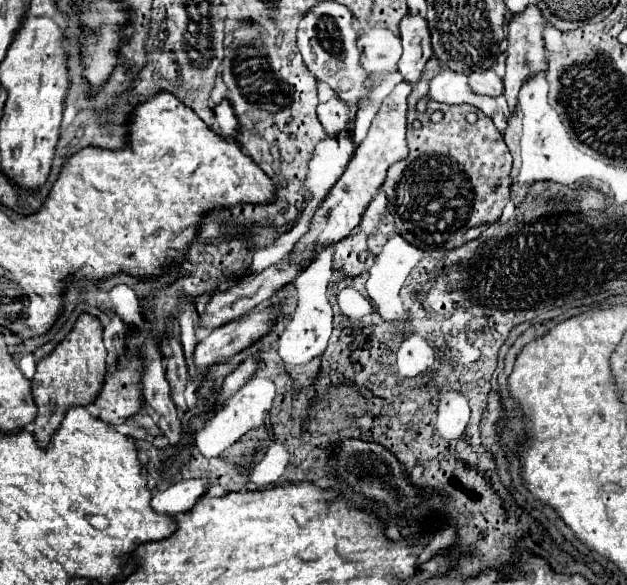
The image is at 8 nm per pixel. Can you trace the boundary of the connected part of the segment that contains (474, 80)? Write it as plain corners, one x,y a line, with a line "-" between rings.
494,70
472,72
468,76
468,84
474,94
484,94
484,96
500,96
504,90
502,80
494,74

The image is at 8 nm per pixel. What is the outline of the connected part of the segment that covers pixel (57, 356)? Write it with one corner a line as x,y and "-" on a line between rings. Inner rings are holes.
80,314
72,332
36,364
36,374
32,378
32,396
38,406
38,414
32,428
40,446
48,444
50,434
56,430
56,426
60,424
70,406
74,404
84,406
96,398
104,374
106,374
106,348
102,342
102,324
96,316

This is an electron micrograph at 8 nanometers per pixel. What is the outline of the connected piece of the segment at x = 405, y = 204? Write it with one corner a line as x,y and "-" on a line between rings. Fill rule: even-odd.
432,54
422,78
414,82
408,98
408,156
390,166
382,184
396,232
420,250
452,250
464,244
466,230
482,222
494,222
508,202
512,154
492,118
470,104
450,106
436,100
428,100
426,114
416,110
416,102
428,96
430,80
446,70
444,62
-
434,110
444,112
438,124
430,120

